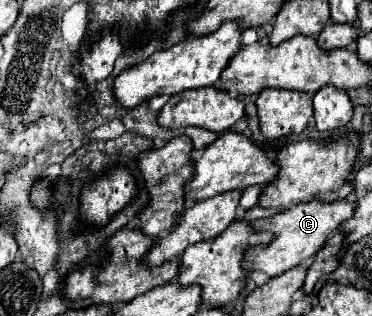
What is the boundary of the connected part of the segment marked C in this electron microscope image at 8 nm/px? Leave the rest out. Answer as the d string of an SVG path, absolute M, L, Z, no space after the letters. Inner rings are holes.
M342 199L342 201L332 201L332 203L308 201L308 203L292 205L292 207L284 209L284 211L280 211L274 217L252 221L252 227L256 231L272 231L276 237L266 247L252 247L246 253L244 269L248 273L252 273L254 269L260 269L268 277L276 277L276 275L280 275L280 273L284 273L284 271L288 271L288 269L292 269L296 265L302 265L306 259L314 257L316 251L320 251L324 247L328 235L338 225L342 225L346 219L350 219L354 215L354 209L356 209L356 203L352 199Z

